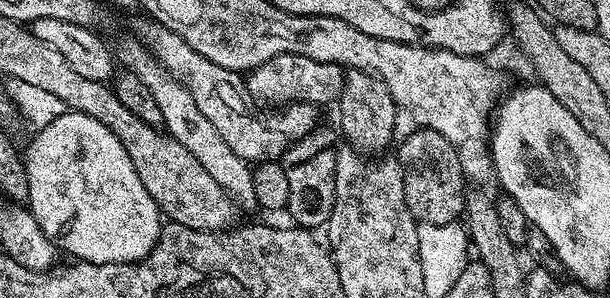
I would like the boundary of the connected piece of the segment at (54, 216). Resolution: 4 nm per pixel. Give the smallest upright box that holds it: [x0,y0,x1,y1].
[23,112,162,262]

